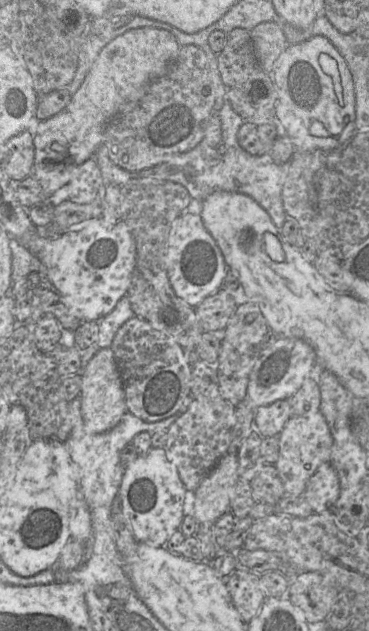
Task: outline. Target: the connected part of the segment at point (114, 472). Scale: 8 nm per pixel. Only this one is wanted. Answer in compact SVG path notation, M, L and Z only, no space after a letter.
M190 394L185 399L183 405L177 414L157 422L145 422L142 419L126 412L120 422L111 430L105 433L90 433L85 429L83 418L81 415L81 399L76 397L69 402L72 430L67 441L64 442L71 461L75 466L77 482L82 492L82 498L88 507L96 507L99 504L101 495L119 495L119 488L124 473L121 464L121 452L125 446L132 443L134 437L141 432L155 433L162 430L168 430L169 427L183 415L194 400L194 396Z

